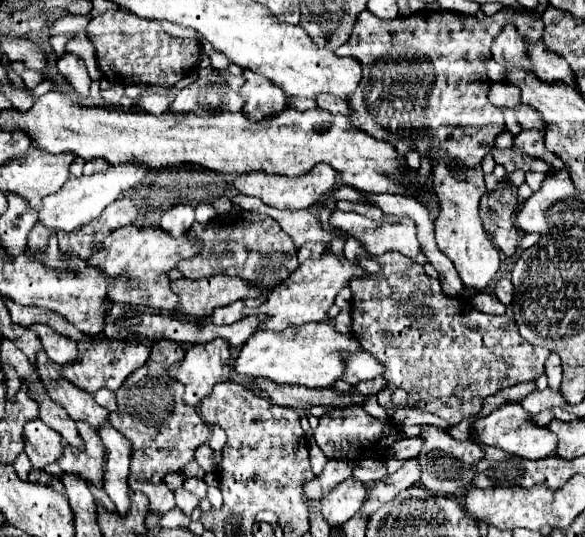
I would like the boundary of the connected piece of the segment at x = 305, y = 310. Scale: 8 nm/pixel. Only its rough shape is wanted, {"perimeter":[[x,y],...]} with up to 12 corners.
{"perimeter":[[333,252],[305,260],[289,286],[245,316],[261,330],[327,320],[351,278],[379,272],[375,258]]}

